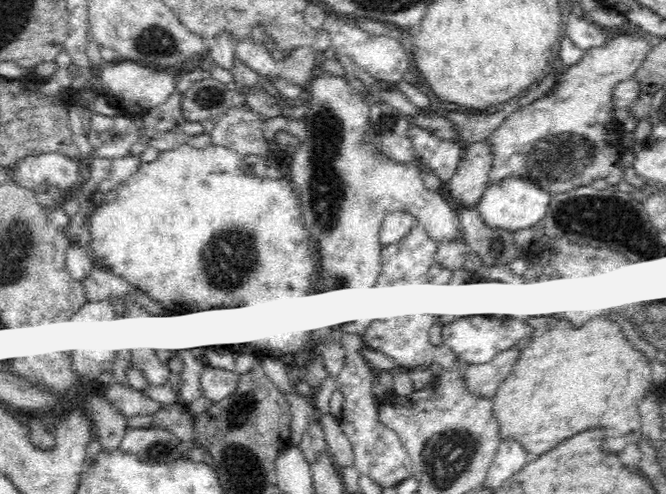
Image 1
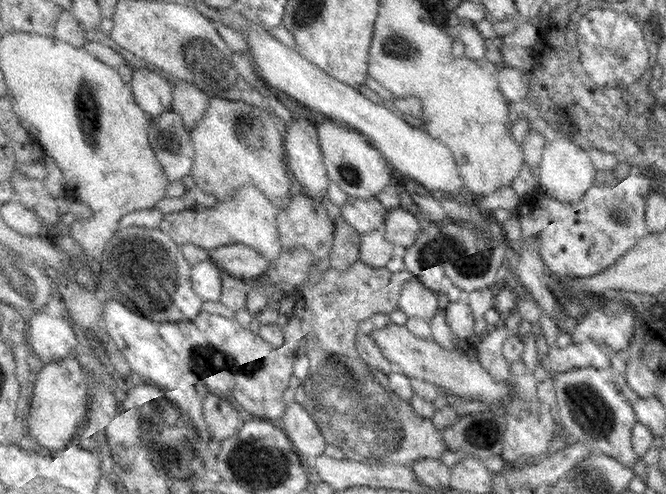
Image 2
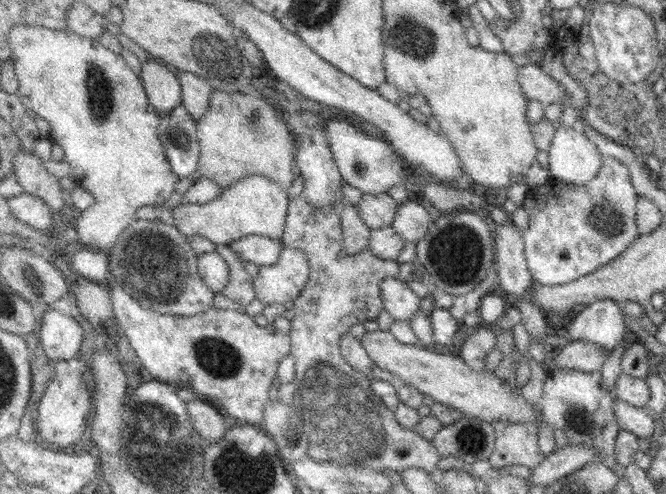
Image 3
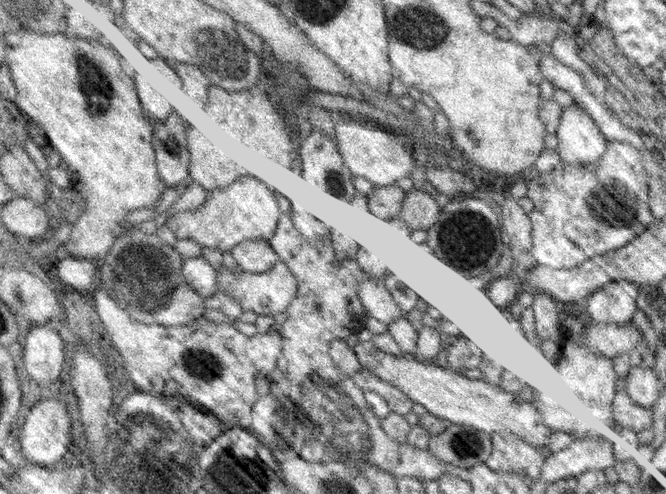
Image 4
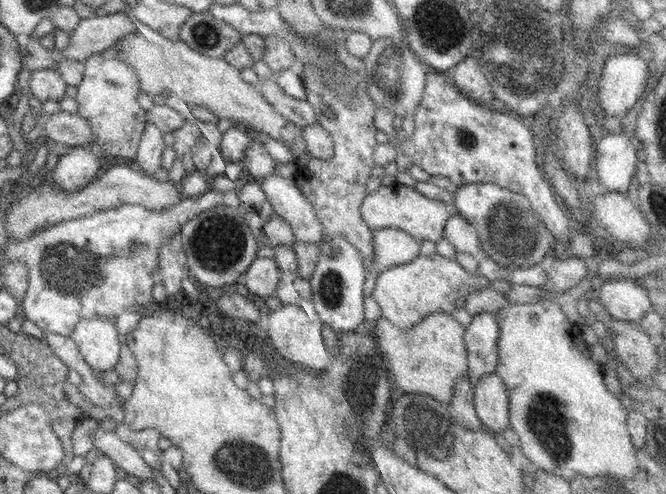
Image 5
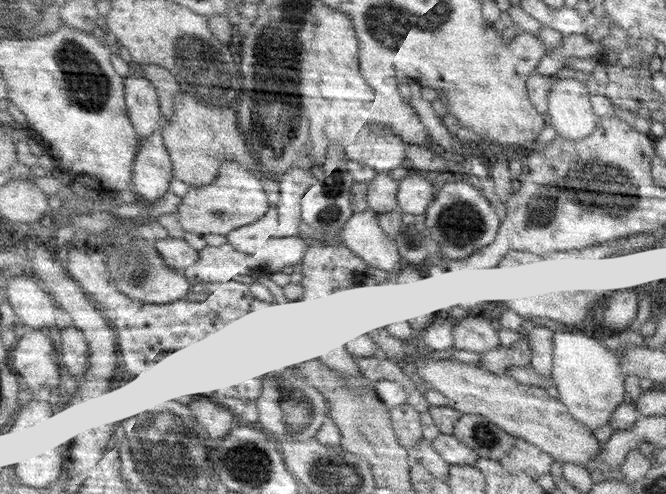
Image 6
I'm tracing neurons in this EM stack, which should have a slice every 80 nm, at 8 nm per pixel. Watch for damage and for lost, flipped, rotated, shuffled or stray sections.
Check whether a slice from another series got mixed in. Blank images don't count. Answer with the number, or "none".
1

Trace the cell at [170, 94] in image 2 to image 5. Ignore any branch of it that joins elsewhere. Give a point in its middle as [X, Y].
[489, 399]

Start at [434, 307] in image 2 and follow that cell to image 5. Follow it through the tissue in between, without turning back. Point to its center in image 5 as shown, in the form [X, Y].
[286, 202]

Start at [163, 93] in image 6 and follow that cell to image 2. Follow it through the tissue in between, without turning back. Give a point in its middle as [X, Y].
[191, 103]

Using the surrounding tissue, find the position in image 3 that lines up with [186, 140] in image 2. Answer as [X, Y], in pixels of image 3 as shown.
[198, 133]

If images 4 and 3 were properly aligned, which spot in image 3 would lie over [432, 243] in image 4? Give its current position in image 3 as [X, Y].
[421, 256]

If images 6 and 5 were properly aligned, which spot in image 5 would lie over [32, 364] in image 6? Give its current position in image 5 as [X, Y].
[624, 148]

